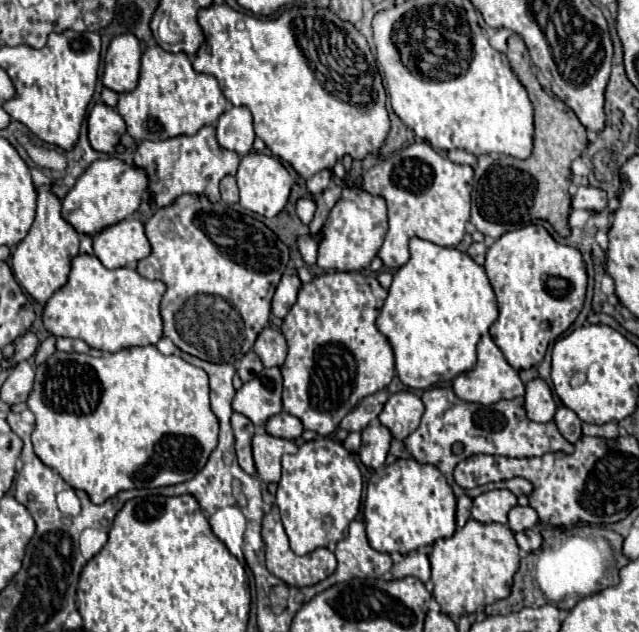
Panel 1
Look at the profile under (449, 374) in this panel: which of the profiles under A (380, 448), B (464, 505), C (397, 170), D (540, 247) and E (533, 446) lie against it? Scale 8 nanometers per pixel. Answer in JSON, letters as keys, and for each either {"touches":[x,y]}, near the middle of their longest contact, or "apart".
{"A":"apart","B":"apart","C":{"touches":[421,239]},"D":{"touches":[494,295]},"E":{"touches":[435,386]}}

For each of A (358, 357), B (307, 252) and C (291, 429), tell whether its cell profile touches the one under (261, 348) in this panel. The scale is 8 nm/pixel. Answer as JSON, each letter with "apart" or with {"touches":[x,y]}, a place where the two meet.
{"A":{"touches":[286,345]},"B":"apart","C":"apart"}

